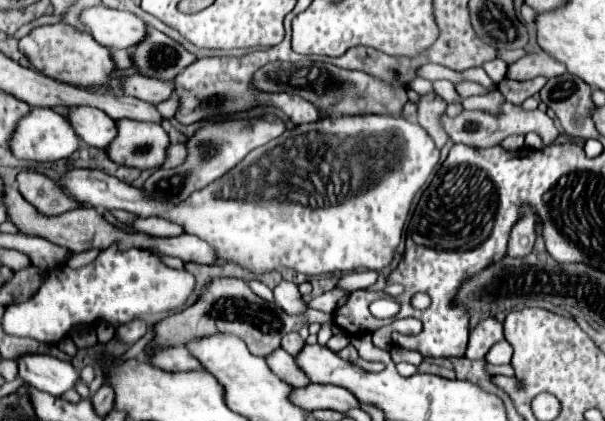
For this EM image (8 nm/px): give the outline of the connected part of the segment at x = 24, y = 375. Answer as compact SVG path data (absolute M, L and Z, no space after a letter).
M24 354L16 362L18 376L26 384L52 396L62 396L66 390L72 390L76 380L80 378L70 362L58 360L48 354Z

